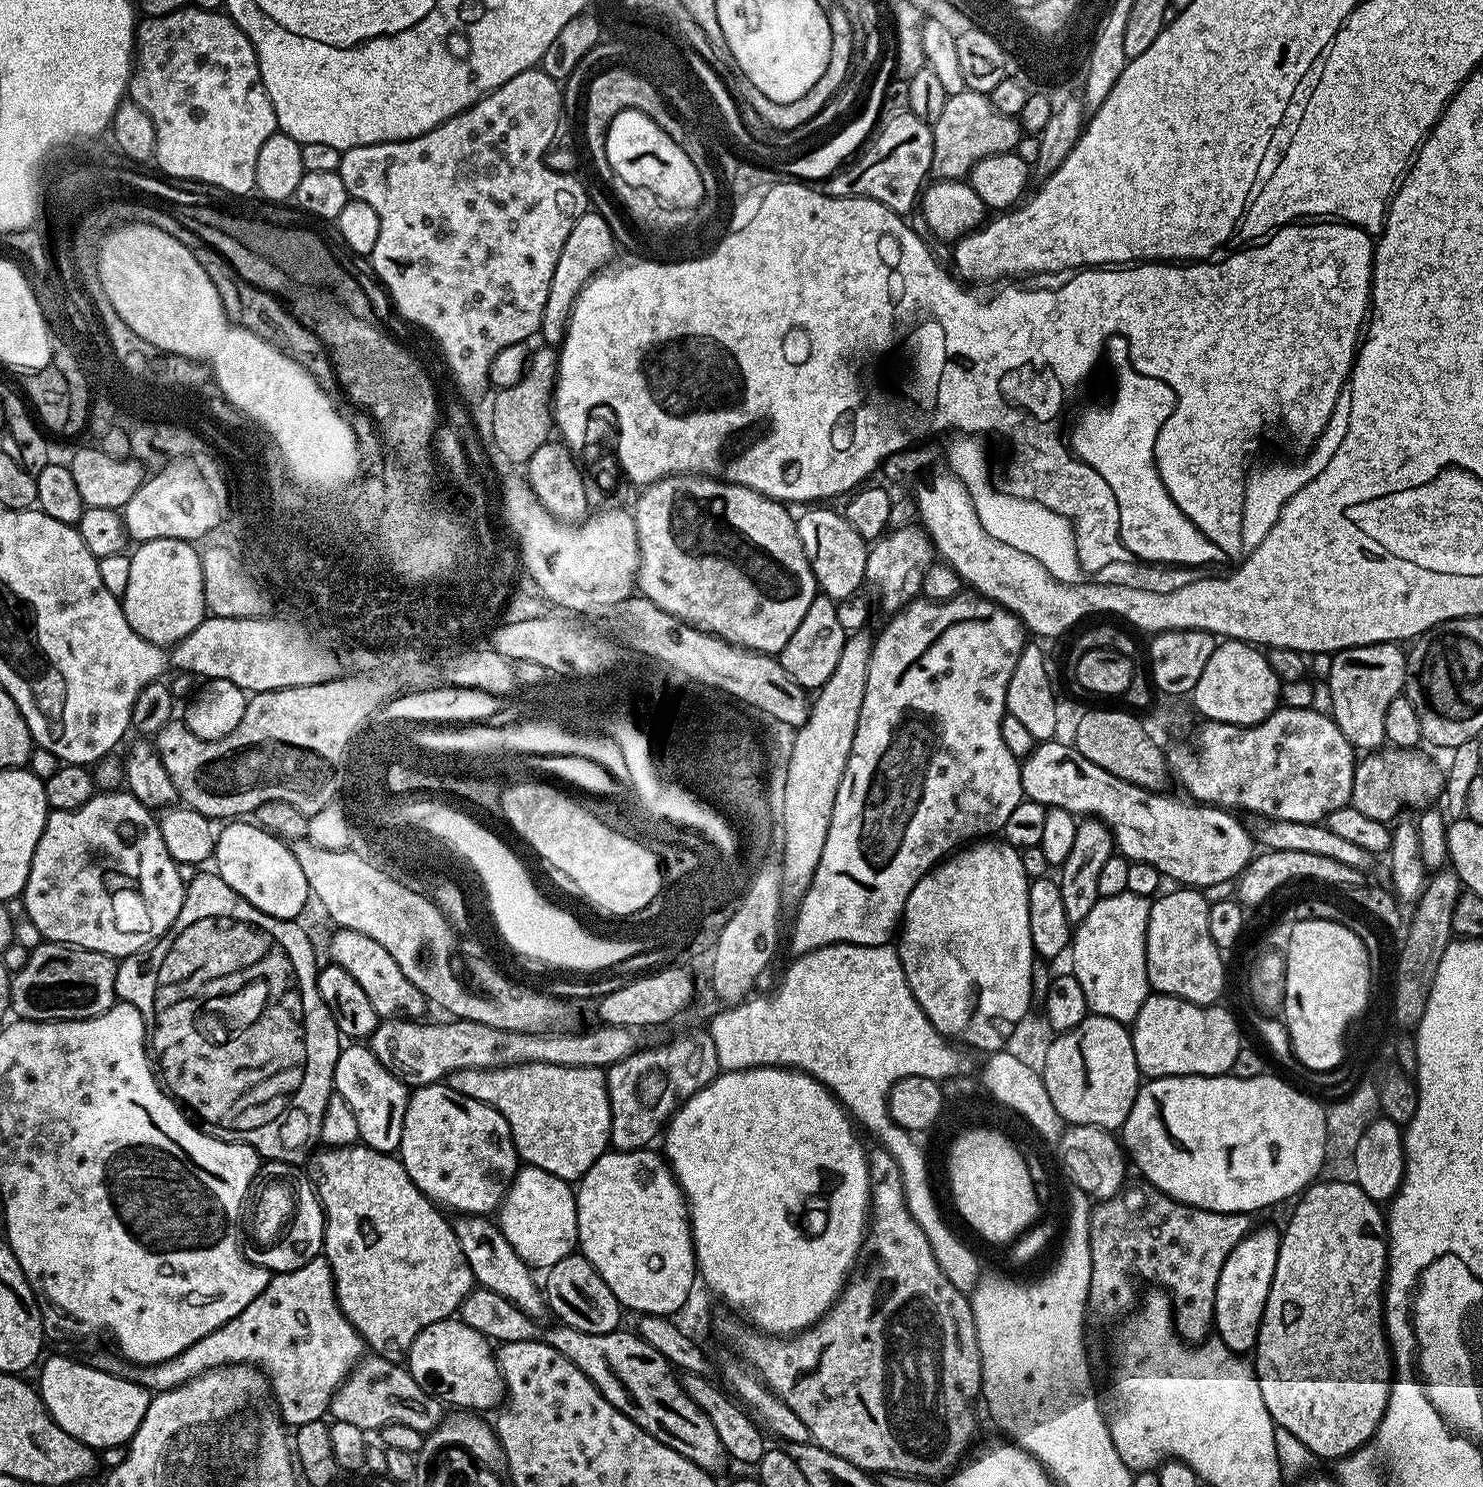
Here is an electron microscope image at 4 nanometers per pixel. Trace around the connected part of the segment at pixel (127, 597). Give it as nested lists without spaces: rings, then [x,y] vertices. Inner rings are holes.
[[[174,538],[145,540],[130,555],[130,582],[122,597],[126,622],[146,642],[175,646],[206,619],[201,553],[195,543]]]

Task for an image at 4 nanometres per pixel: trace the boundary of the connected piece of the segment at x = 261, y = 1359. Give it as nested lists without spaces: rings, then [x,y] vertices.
[[[317,1258],[306,1262],[293,1272],[273,1275],[268,1285],[254,1298],[254,1302],[250,1302],[250,1306],[236,1319],[229,1320],[210,1335],[203,1336],[197,1344],[191,1344],[173,1360],[165,1360],[153,1371],[156,1373],[153,1374],[152,1380],[157,1384],[157,1389],[167,1390],[204,1375],[210,1368],[249,1363],[270,1377],[270,1392],[278,1405],[281,1421],[288,1426],[299,1426],[319,1420],[329,1411],[330,1401],[336,1389],[344,1383],[350,1369],[361,1359],[360,1348],[362,1349],[360,1333],[344,1317],[336,1302],[332,1267],[327,1259]]]

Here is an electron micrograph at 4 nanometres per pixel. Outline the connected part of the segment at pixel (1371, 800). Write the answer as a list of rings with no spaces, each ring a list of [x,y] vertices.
[[[1386,746],[1380,751],[1367,753],[1366,758],[1353,769],[1351,807],[1375,821],[1389,823],[1404,806],[1424,808],[1436,802],[1444,788],[1442,776],[1432,772],[1429,760],[1412,746]]]

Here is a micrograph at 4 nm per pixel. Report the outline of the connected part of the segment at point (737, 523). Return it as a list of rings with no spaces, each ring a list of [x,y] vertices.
[[[699,474],[666,476],[645,487],[641,492],[644,493],[641,494],[636,508],[634,507],[640,551],[640,568],[636,572],[636,588],[639,595],[655,608],[660,608],[666,614],[673,616],[676,621],[691,624],[693,628],[699,628],[700,631],[713,636],[721,636],[726,642],[736,644],[739,648],[749,648],[752,652],[765,654],[779,654],[786,646],[786,642],[790,642],[794,630],[798,630],[802,618],[806,618],[806,610],[810,610],[810,602],[814,602],[814,598],[818,595],[816,579],[810,570],[806,550],[802,550],[802,542],[798,538],[797,517],[791,516],[788,513],[791,511],[779,500],[772,500],[769,496],[758,494],[746,486],[728,484],[724,480],[713,480],[710,476]]]

